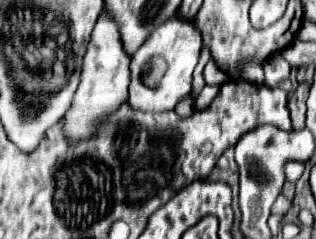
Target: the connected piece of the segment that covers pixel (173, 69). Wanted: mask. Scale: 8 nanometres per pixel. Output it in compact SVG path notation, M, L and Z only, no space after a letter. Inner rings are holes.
M178 16L170 18L168 22L164 22L162 26L158 26L148 38L146 42L138 48L138 52L132 56L132 80L130 80L130 96L128 102L130 106L134 106L134 110L148 110L148 112L166 112L166 110L174 110L174 106L192 92L192 72L198 64L200 58L200 48L202 48L202 36L200 30L192 26L192 22L182 20ZM160 56L166 62L166 72L160 78L160 86L156 88L148 88L142 82L142 74L144 68L148 64L150 58Z

